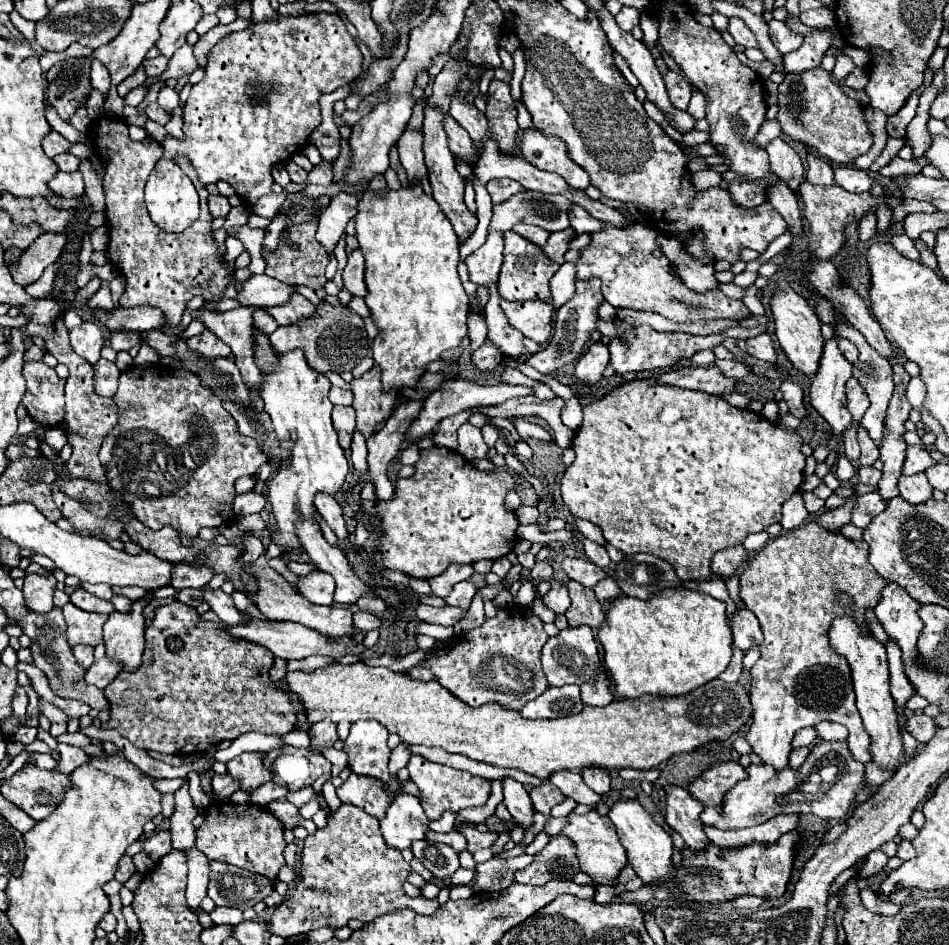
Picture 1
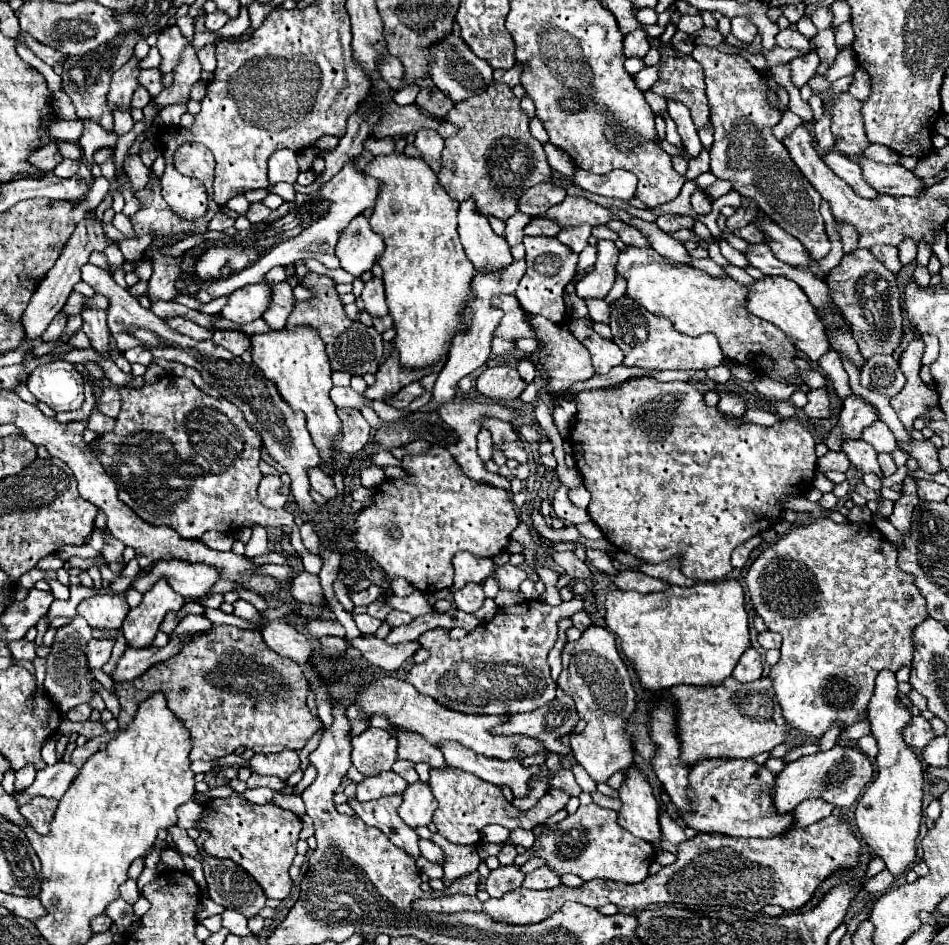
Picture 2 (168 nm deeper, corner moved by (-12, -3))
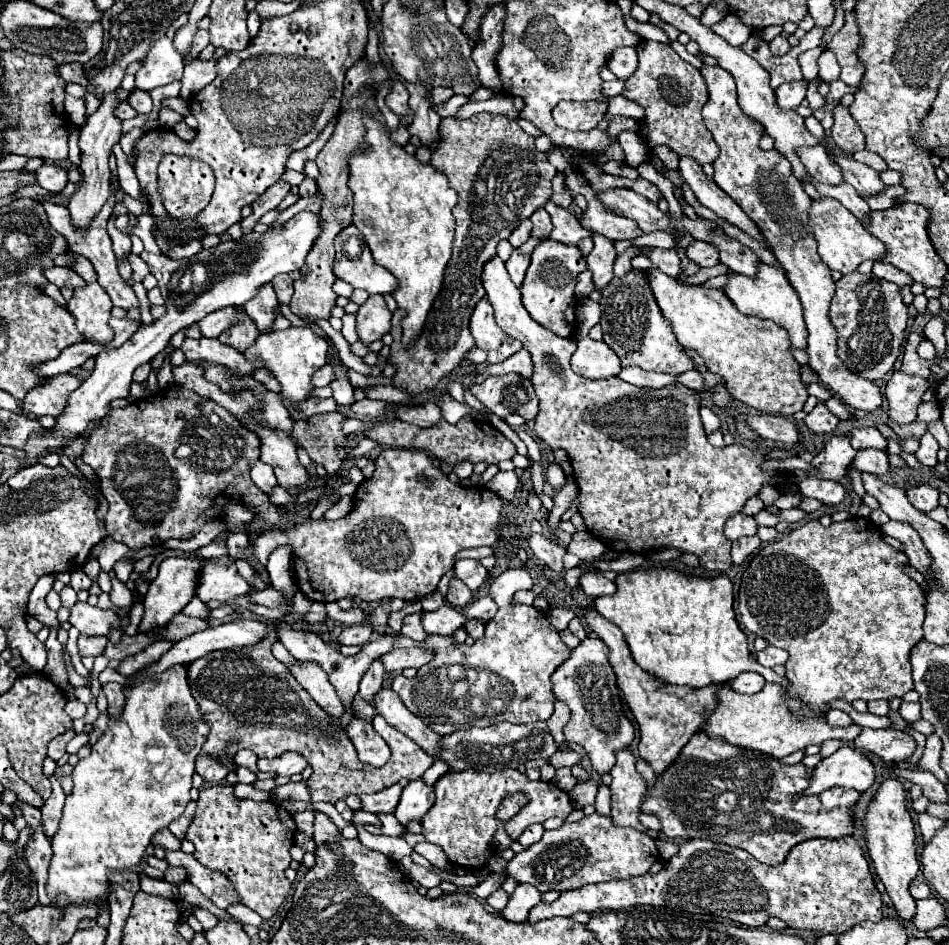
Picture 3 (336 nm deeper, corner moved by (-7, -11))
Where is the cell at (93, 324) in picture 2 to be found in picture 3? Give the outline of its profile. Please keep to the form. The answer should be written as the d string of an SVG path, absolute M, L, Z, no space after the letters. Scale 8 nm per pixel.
M75 254L75 264L69 268L73 268L87 284L83 288L77 288L67 304L67 310L77 320L79 332L85 334L89 342L99 342L99 344L111 342L113 330L109 328L109 318L111 318L113 302L109 294L99 286L93 264L87 258Z

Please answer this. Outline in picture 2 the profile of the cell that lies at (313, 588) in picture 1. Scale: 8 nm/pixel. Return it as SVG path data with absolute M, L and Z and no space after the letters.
M300 572L290 580L288 588L290 596L300 604L314 604L324 606L324 592L320 586L320 578L310 572Z

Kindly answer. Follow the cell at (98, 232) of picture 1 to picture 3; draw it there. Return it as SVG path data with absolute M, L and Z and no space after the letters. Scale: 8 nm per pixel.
M105 94L103 104L99 106L99 110L95 114L91 114L87 118L87 124L81 128L81 136L79 136L79 148L81 148L81 174L83 174L83 182L79 186L79 190L71 196L69 202L69 212L71 212L71 220L73 226L83 230L89 226L89 222L93 220L93 216L101 210L101 206L105 204L105 200L109 198L109 180L111 180L111 172L109 172L109 156L113 154L113 146L117 144L119 136L121 136L121 120L113 116L113 110L119 102L115 100L115 94Z

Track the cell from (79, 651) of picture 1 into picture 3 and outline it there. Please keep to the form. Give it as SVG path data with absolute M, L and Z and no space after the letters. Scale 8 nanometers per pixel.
M79 636L77 640L77 646L79 646L79 654L81 656L99 656L105 646L107 646L107 636L101 636L101 638L89 638L89 636Z

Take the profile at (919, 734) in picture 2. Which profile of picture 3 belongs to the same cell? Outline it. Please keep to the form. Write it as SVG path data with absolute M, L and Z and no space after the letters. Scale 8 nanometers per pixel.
M863 728L861 734L853 740L853 744L859 750L877 754L885 762L907 760L917 748L913 736L909 732L901 732L895 728L885 728L885 730Z

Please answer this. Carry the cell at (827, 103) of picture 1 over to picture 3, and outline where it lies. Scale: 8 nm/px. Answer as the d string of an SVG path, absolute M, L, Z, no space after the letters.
M837 104L833 110L833 128L831 128L831 136L835 140L835 144L845 152L845 154L853 154L857 150L865 148L865 136L859 130L857 122L851 118L849 110L843 104Z

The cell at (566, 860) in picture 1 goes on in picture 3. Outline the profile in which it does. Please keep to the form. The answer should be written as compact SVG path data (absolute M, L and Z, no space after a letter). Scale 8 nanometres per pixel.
M519 884L515 892L509 896L507 908L503 910L503 918L509 922L525 922L529 910L541 902L541 894L531 884Z

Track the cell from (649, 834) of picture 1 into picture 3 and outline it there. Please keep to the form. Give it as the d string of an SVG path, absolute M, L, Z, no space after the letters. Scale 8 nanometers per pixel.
M629 748L619 750L617 764L611 768L611 820L615 820L615 826L633 826L641 832L647 828L639 822L641 812L641 798L647 790L647 784L643 776L635 770L635 756Z

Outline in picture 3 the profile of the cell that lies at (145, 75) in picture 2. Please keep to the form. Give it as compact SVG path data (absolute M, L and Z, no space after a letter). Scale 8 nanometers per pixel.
M135 88L135 90L131 92L131 96L129 96L129 104L137 110L137 114L149 114L151 108L153 108L153 102L151 102L149 92L139 90L139 88Z

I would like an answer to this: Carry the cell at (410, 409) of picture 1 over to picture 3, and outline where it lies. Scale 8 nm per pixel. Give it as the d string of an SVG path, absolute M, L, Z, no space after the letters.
M513 250L511 258L507 260L509 276L513 278L513 284L515 284L515 286L521 286L529 262L531 262L531 254L523 254L523 252L519 252L519 250Z

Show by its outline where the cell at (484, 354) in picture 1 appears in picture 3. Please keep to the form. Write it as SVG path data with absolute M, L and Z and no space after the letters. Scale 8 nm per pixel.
M505 374L505 376L491 376L483 384L473 384L471 394L495 416L505 418L509 414L519 414L525 422L537 416L537 396L529 378L521 378L519 374Z

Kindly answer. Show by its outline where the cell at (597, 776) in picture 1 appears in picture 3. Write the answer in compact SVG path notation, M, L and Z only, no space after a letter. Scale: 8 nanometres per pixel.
M585 638L571 654L569 660L565 660L557 672L553 672L551 676L551 682L553 682L553 694L559 702L565 702L571 710L571 718L569 722L565 724L563 728L563 734L565 734L565 740L569 742L575 742L575 744L581 744L589 758L591 758L591 764L595 768L597 774L605 774L611 770L611 766L615 764L615 750L621 750L621 748L627 748L635 736L635 730L633 730L633 724L625 718L623 714L623 708L621 708L621 696L619 696L619 688L617 688L617 682L615 682L615 672L607 660L607 644L599 638Z

